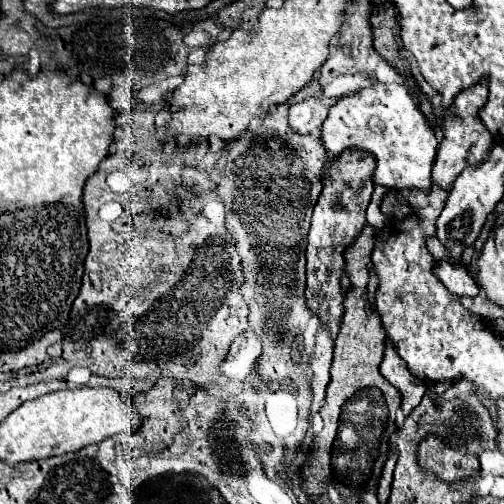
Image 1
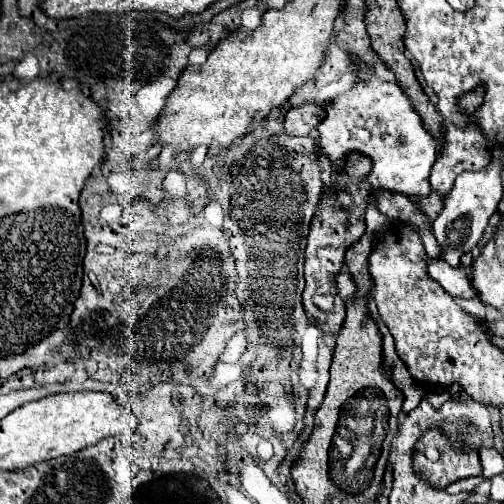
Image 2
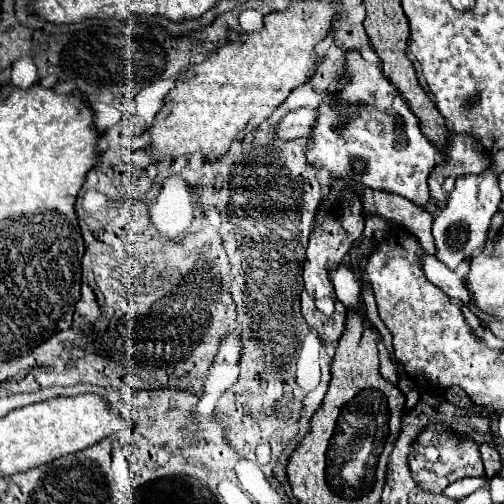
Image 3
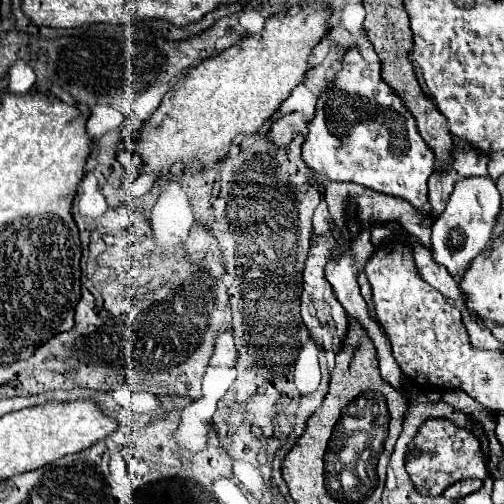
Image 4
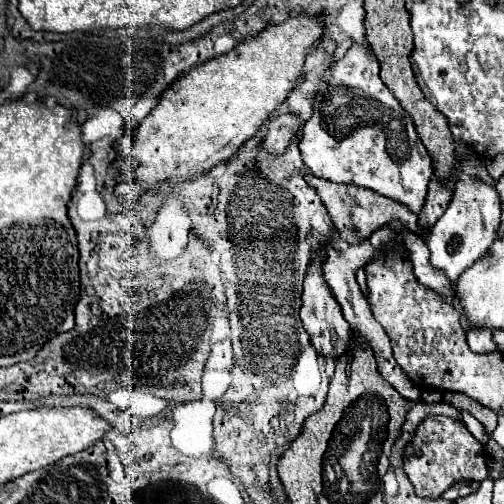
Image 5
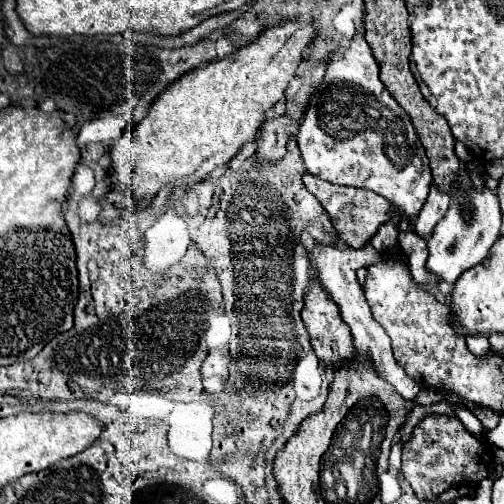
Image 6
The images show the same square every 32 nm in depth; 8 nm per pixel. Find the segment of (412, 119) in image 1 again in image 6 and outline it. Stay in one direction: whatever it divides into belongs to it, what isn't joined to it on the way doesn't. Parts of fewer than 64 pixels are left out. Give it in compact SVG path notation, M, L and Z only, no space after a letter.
M360 26L358 32L350 38L350 44L344 52L332 52L326 58L324 80L310 98L310 106L300 124L300 132L296 140L298 140L302 160L312 176L324 178L338 186L354 186L354 188L372 190L384 196L392 204L394 214L388 222L380 226L378 234L372 240L372 246L380 252L396 246L398 222L402 220L402 216L418 216L418 212L426 204L432 178L430 178L430 168L426 162L426 152L414 132L410 116L398 106L398 102L392 98L392 94L386 90L386 86L382 84L378 76L378 62L374 60L370 46L364 40L364 26Z

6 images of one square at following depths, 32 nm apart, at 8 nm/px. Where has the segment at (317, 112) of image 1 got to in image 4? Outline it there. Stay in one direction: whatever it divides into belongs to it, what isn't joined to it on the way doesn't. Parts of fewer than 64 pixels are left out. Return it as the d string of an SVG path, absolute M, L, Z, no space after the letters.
M292 112L286 116L280 116L272 122L268 130L268 142L274 148L284 148L284 144L290 144L290 140L298 134L304 136L304 128L310 118L304 118L302 112Z

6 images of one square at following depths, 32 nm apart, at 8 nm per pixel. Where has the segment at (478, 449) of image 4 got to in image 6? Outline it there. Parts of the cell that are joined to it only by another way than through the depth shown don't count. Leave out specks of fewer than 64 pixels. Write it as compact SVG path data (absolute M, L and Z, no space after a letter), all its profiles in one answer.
M428 414L424 416L416 428L412 430L412 436L402 444L402 476L410 482L416 498L420 500L436 500L442 492L468 482L468 480L480 480L478 476L488 476L486 462L482 458L488 458L490 450L486 444L466 430L466 426L456 416L438 416Z

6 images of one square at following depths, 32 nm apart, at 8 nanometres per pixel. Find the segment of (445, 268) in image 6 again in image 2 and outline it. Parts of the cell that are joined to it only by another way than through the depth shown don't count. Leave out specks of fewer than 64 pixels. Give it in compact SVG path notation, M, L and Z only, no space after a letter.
M500 148L492 152L492 162L488 164L488 168L480 170L480 172L464 172L456 178L454 188L450 190L450 194L444 200L444 208L438 214L438 218L434 220L432 228L434 228L434 236L442 248L440 258L444 262L448 262L448 266L458 268L460 266L460 258L466 252L476 254L478 252L478 244L484 236L484 230L488 226L490 216L498 210L498 202L502 198L502 184L500 184Z

